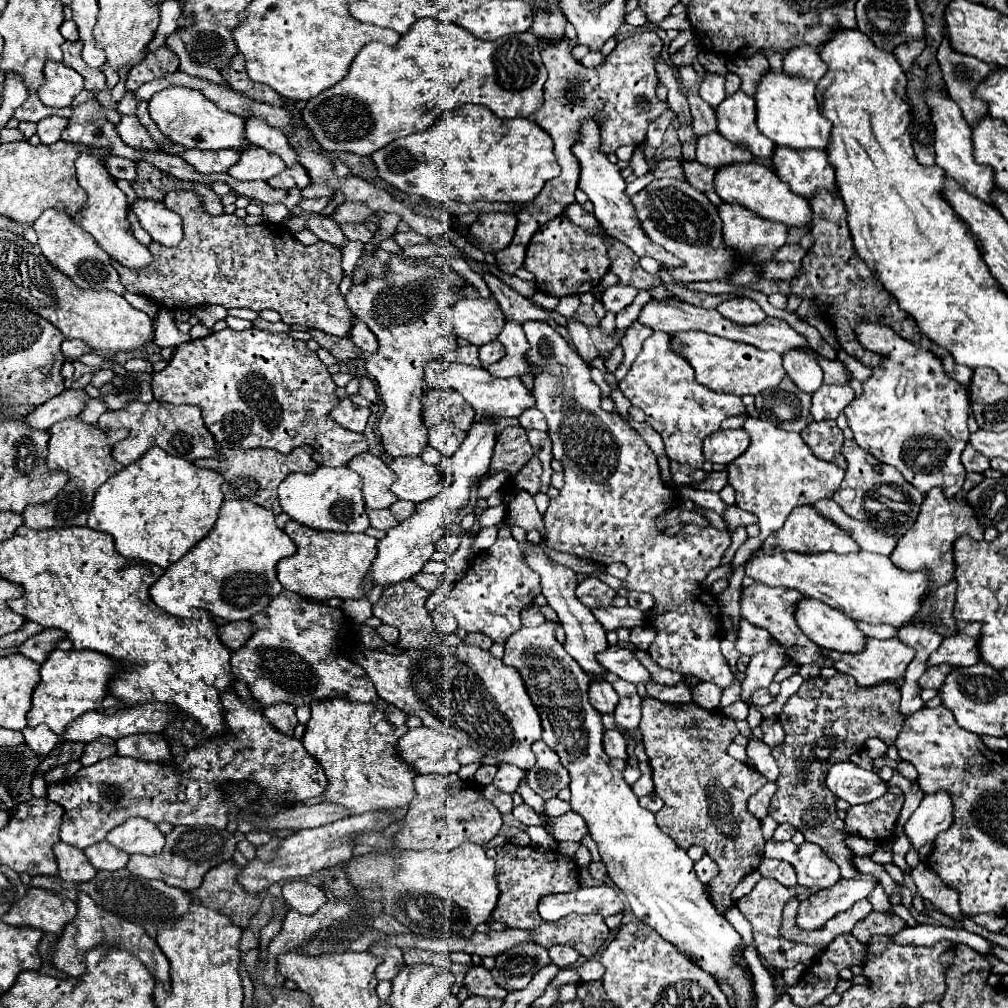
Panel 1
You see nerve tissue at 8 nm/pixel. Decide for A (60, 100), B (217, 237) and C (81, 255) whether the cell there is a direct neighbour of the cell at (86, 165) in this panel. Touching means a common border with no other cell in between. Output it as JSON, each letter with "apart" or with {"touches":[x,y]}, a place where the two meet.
{"A":"apart","B":{"touches":[135,269]},"C":{"touches":[93,238]}}

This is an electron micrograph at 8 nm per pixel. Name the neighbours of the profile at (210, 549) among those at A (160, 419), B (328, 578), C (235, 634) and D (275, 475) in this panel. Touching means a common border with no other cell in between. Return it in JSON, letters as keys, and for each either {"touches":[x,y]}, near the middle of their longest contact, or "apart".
{"A":"apart","B":{"touches":[285,556]},"C":{"touches":[238,620]},"D":{"touches":[253,502]}}

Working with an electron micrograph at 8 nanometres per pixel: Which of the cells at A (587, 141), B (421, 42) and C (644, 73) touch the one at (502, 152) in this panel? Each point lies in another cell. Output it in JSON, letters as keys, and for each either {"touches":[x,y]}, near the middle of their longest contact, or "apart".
{"A":"apart","B":{"touches":[446,112]},"C":{"touches":[553,154]}}

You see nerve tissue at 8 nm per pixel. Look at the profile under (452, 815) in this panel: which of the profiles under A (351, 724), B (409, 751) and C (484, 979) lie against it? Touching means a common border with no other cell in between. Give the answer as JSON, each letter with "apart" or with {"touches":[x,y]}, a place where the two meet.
{"A":{"touches":[413,797]},"B":{"touches":[437,774]},"C":"apart"}

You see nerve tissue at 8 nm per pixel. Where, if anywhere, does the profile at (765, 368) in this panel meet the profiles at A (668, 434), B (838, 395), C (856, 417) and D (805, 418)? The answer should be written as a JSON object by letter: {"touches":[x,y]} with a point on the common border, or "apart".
{"A":{"touches":[694,372]},"B":"apart","C":"apart","D":{"touches":[771,387]}}

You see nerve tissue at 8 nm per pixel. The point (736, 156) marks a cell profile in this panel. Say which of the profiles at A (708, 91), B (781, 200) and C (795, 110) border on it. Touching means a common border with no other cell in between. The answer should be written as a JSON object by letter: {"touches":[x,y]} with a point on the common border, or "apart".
{"A":"apart","B":{"touches":[733,163]},"C":"apart"}

